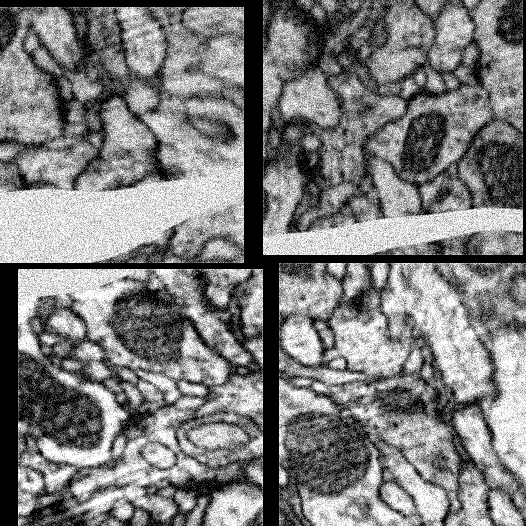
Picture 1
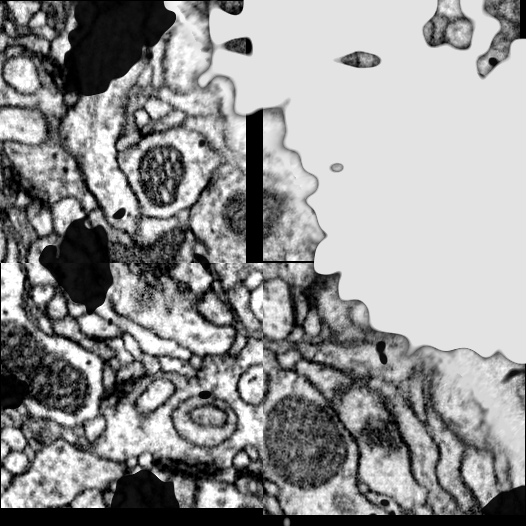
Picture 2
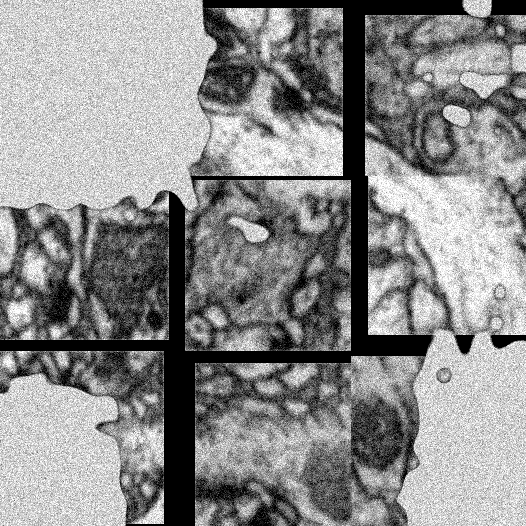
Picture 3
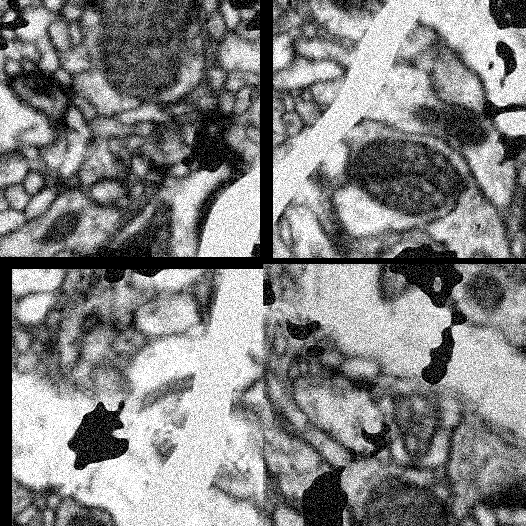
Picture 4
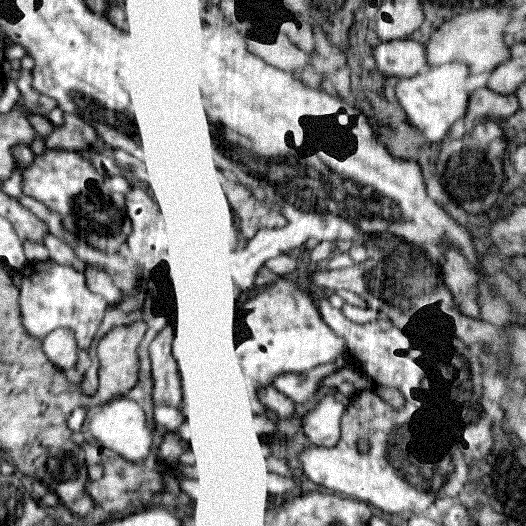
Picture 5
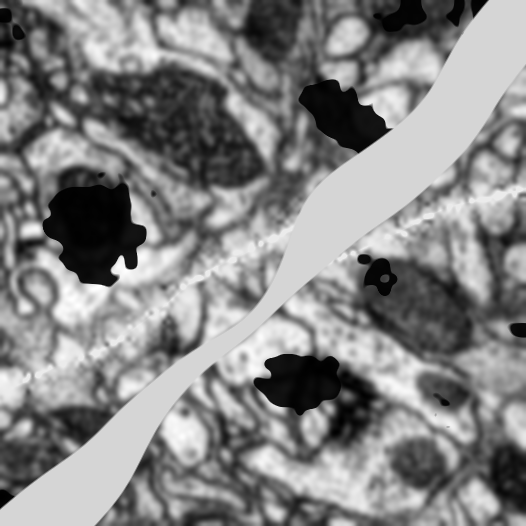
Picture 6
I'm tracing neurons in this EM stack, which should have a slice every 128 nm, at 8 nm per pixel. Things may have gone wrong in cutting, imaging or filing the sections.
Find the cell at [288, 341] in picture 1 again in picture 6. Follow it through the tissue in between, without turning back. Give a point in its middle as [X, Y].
[252, 343]

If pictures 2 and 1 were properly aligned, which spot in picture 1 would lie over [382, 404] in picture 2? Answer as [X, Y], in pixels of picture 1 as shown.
[402, 419]

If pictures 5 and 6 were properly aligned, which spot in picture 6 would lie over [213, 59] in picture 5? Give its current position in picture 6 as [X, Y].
[152, 39]

